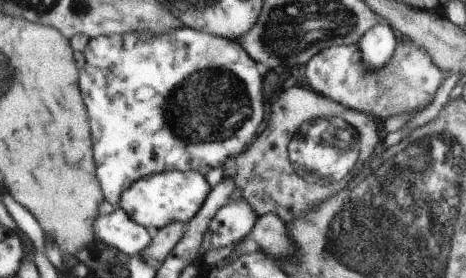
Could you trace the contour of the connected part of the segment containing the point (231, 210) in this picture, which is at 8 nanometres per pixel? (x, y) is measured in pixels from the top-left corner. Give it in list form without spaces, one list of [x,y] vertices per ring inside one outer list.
[[[241,196],[237,199],[229,198],[209,220],[211,247],[221,249],[225,245],[237,245],[245,241],[245,236],[253,227],[256,217],[256,213],[249,204],[244,204]]]

